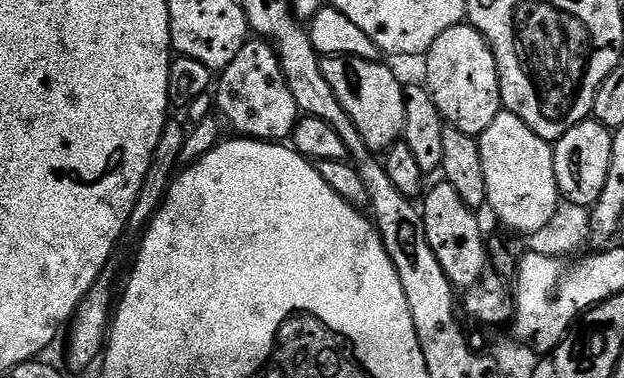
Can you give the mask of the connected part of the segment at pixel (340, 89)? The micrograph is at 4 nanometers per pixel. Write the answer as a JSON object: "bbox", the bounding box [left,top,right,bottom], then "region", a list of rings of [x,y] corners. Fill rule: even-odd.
{"bbox":[322,57,404,151],"region":[[[327,57],[322,61],[324,79],[332,83],[332,91],[336,91],[336,99],[340,99],[340,107],[352,115],[352,123],[356,123],[356,131],[364,135],[364,143],[375,151],[386,151],[402,137],[404,131],[404,85],[398,82],[398,77],[389,69],[382,65],[381,60],[365,61],[355,57]]]}

